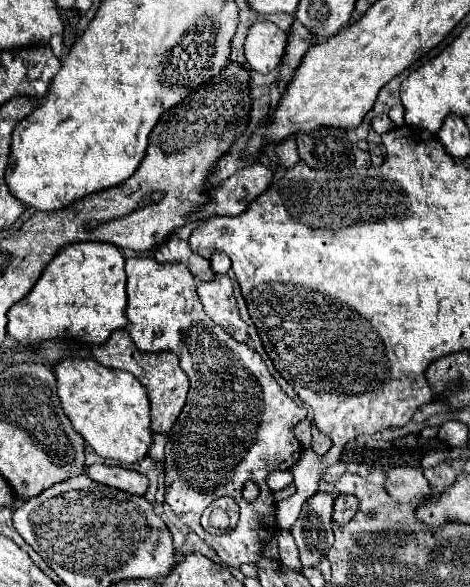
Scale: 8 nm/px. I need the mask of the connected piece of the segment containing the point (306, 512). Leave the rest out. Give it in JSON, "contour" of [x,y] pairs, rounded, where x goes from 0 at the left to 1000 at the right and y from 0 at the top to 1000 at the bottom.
{"contour":[[[677,836],[647,853],[630,891],[617,901],[630,918],[638,956],[647,966],[668,966],[706,932],[706,871],[711,847],[702,840]]]}

